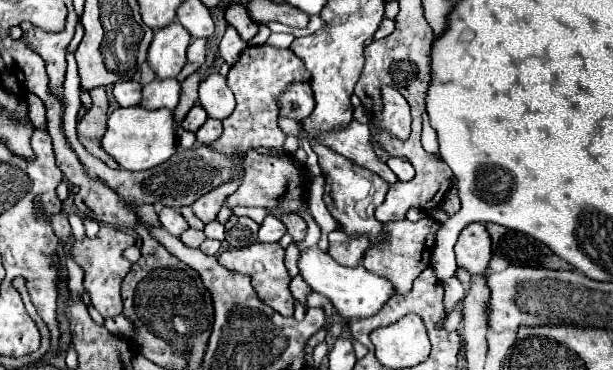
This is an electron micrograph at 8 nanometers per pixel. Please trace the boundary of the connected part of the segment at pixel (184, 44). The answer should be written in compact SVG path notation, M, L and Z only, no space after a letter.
M178 22L156 30L148 50L148 64L152 66L158 78L174 78L182 70L190 40L190 32Z

